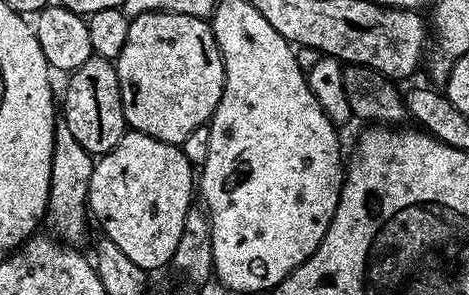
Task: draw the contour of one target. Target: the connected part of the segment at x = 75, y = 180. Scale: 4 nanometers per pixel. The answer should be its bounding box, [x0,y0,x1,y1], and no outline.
[45,122,95,246]

